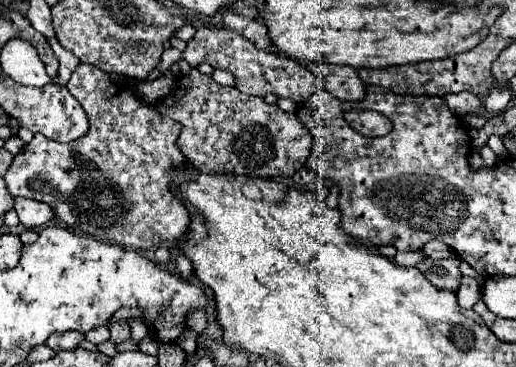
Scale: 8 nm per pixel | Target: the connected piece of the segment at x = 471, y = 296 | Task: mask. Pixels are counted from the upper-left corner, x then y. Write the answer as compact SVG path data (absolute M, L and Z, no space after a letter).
M463 277L461 279L461 289L457 291L457 299L459 299L459 305L463 309L471 309L477 299L481 297L481 287L479 283L473 279L473 277Z

